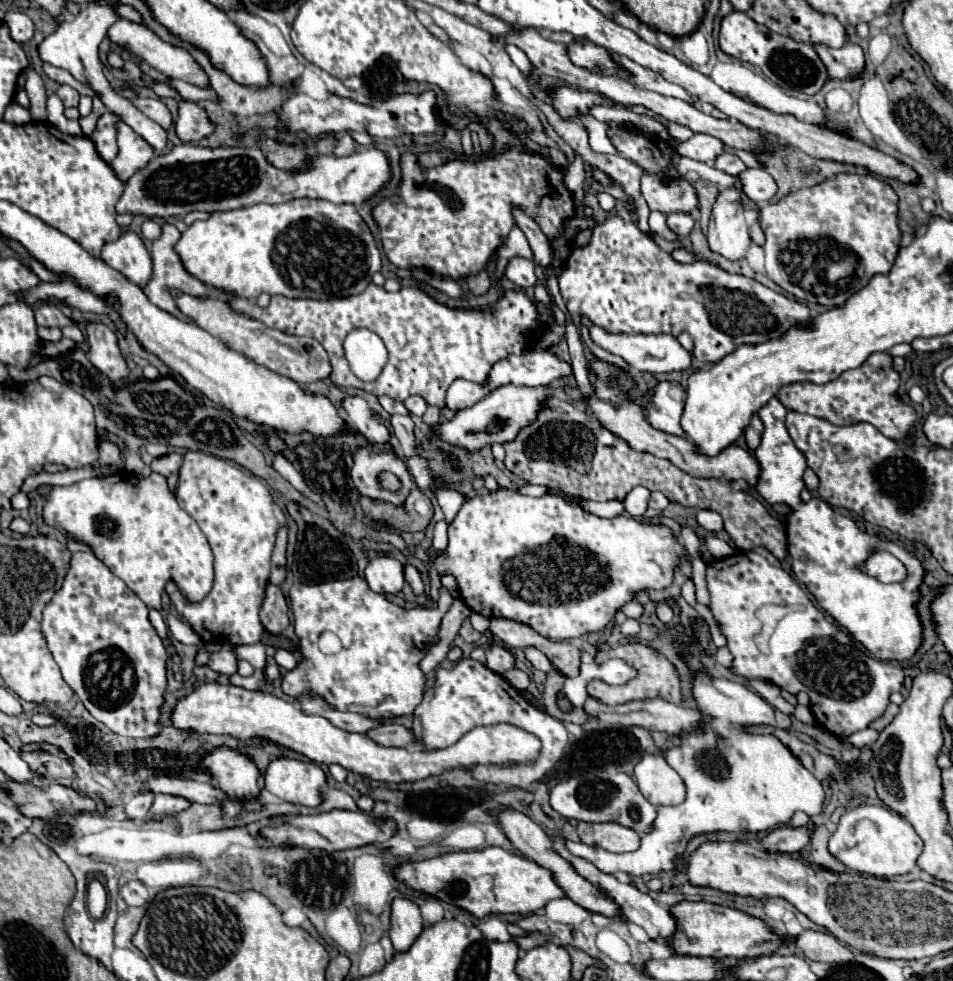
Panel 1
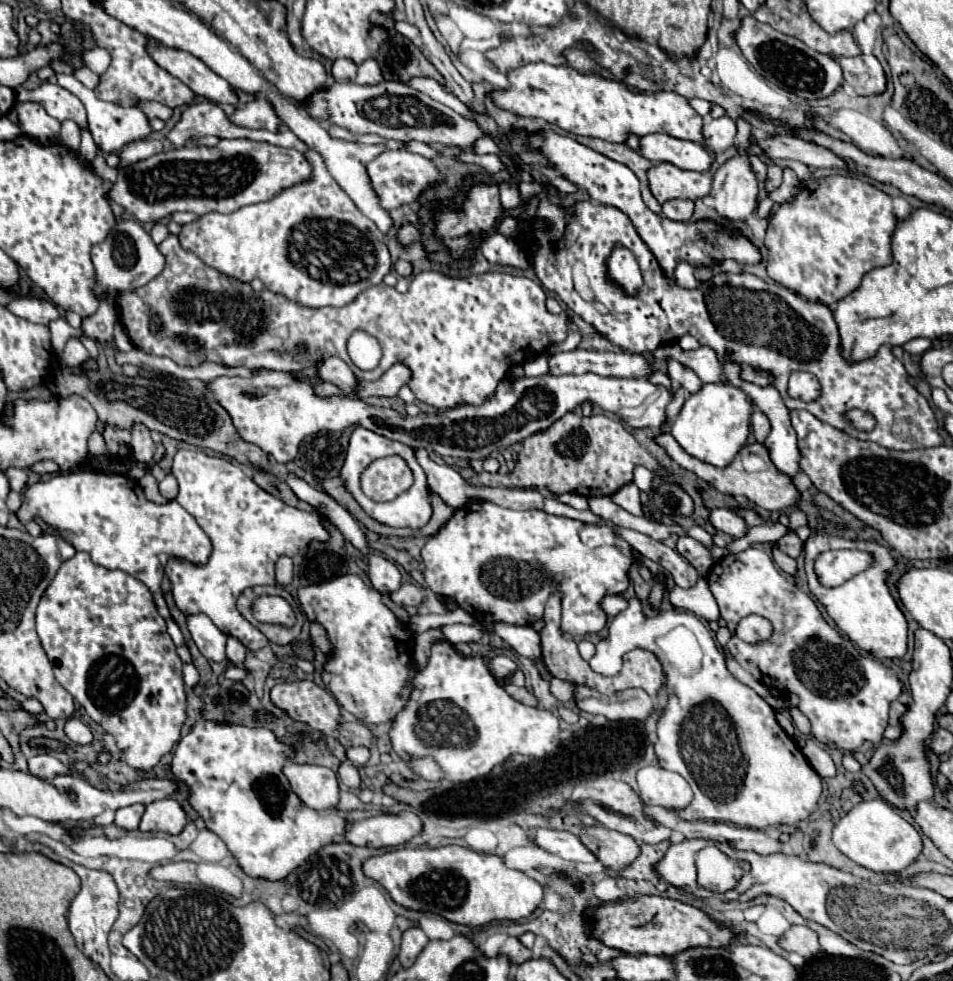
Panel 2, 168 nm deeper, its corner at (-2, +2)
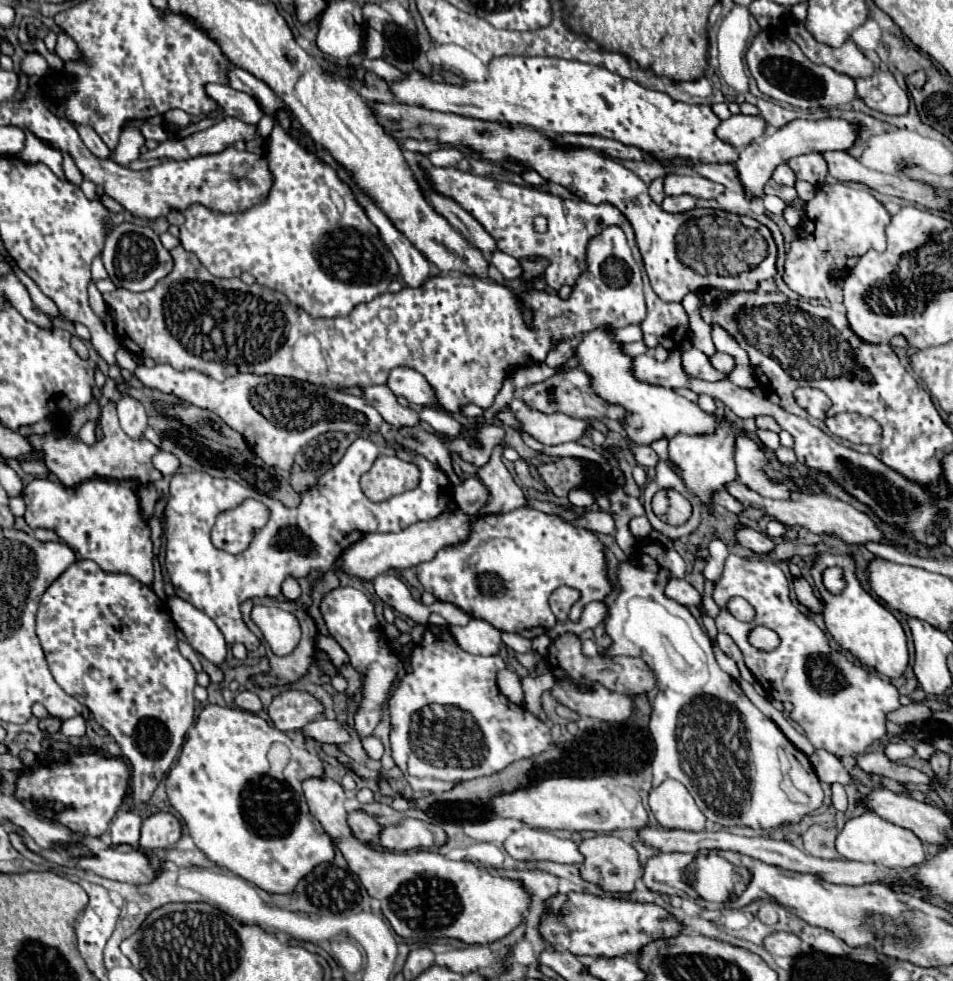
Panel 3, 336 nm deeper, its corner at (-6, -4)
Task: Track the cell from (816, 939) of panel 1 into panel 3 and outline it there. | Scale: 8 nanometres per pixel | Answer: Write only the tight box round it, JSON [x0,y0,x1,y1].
[763,932,801,958]

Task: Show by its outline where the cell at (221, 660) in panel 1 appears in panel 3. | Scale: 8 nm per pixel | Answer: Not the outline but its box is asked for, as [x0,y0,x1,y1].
[169,596,227,666]

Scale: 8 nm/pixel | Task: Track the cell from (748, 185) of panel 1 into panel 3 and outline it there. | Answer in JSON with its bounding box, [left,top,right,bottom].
[773,164,795,186]

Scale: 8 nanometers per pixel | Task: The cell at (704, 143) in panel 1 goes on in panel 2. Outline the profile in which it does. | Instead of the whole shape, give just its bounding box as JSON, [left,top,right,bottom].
[703,116,737,152]

